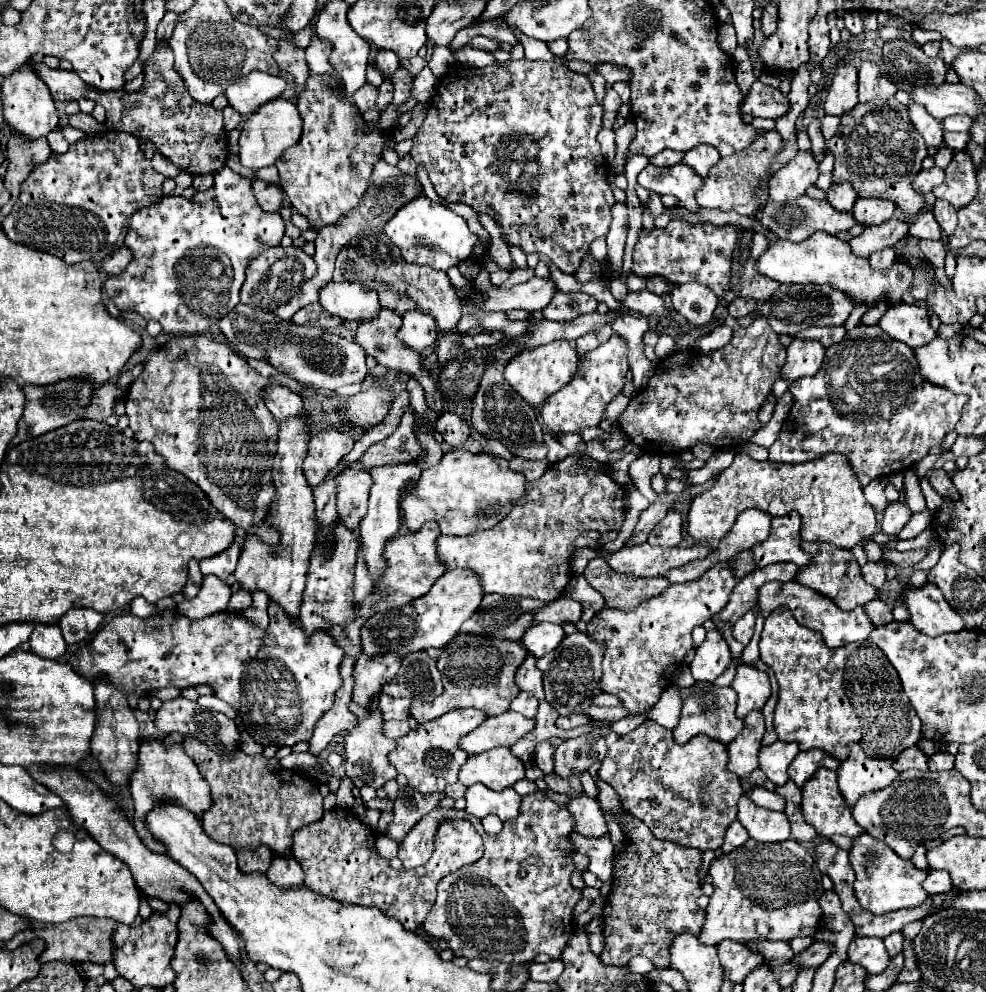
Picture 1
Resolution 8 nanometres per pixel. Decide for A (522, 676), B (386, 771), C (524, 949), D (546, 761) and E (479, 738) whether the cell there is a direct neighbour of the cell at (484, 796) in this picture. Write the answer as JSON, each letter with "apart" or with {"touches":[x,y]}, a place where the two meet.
{"A":"apart","B":"apart","C":{"touches":[518,812]},"D":"apart","E":"apart"}

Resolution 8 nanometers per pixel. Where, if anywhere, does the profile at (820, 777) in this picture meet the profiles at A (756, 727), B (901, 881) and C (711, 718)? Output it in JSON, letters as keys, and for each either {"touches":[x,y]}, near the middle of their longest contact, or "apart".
{"A":"apart","B":{"touches":[854,840]},"C":"apart"}

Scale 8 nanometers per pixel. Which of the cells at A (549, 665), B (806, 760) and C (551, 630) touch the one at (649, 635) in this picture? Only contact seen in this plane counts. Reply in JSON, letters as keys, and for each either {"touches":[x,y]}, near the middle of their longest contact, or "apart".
{"A":{"touches":[602,658]},"B":"apart","C":"apart"}

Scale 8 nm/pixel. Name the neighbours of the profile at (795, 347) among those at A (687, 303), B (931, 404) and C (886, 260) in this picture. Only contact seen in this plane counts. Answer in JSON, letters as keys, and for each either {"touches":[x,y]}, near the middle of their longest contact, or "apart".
{"A":"apart","B":{"touches":[821,365]},"C":"apart"}

